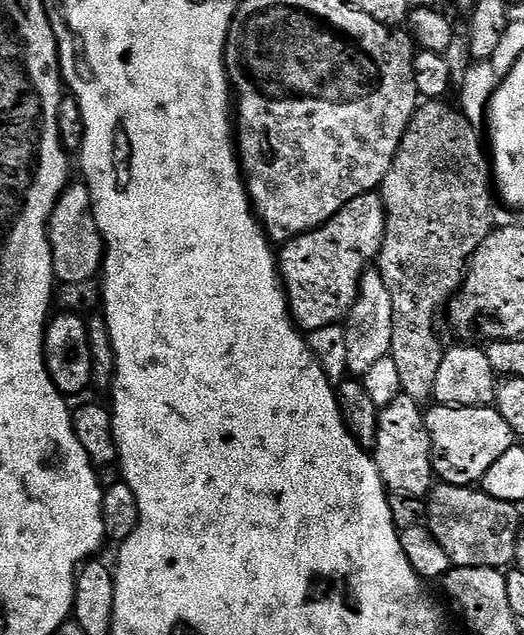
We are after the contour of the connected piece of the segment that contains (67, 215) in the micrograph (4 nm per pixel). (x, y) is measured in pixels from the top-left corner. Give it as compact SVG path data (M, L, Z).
M85 183L67 184L52 210L49 229L52 266L58 284L94 280L101 273L106 247L102 244L102 235L94 221L94 214L90 211L90 192Z

